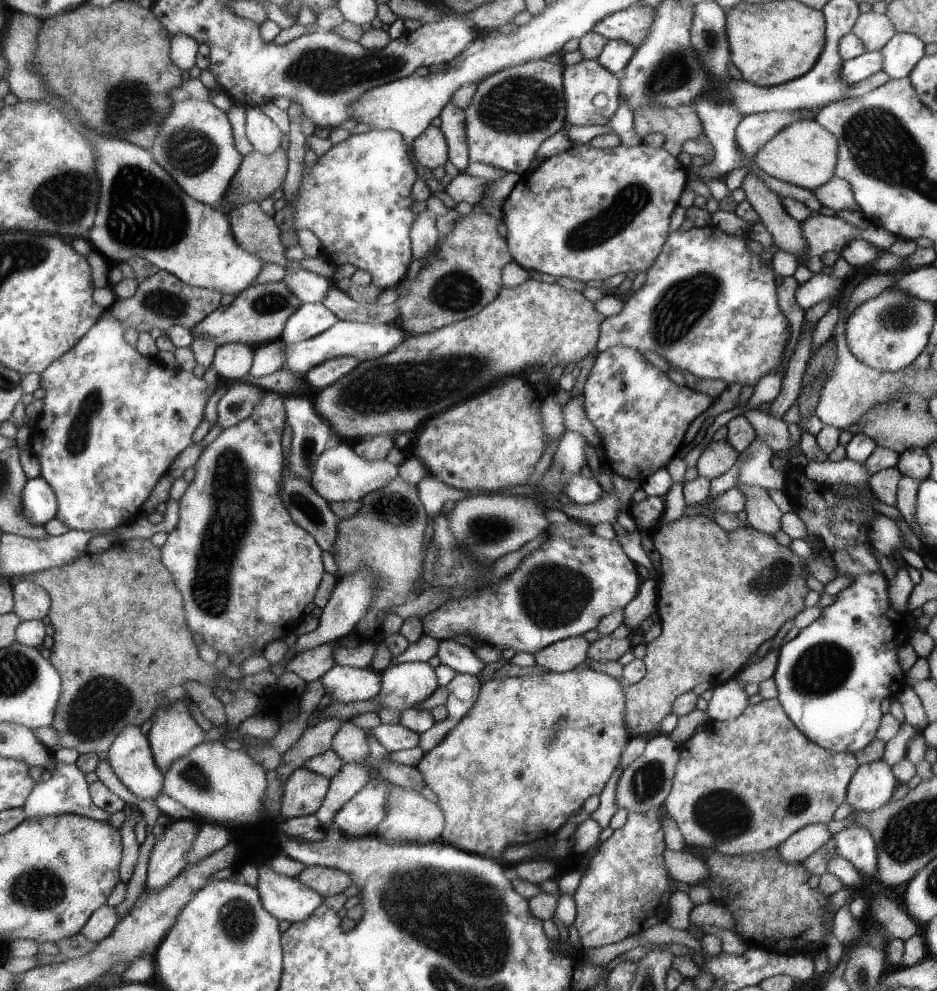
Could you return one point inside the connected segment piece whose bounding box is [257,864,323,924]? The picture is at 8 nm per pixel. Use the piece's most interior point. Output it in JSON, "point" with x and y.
{"point":[286,898]}

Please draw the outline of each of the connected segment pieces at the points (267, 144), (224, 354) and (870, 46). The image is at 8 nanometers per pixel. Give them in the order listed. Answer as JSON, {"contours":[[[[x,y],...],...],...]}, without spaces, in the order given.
{"contours":[[[[247,107],[246,114],[245,131],[253,150],[268,156],[278,152],[284,134],[274,120],[262,114],[260,107]]],[[[226,343],[217,347],[213,366],[220,380],[225,383],[238,382],[253,366],[256,349],[242,343]]],[[[860,13],[851,30],[865,44],[865,50],[881,51],[884,45],[897,33],[891,19],[885,14]]]]}

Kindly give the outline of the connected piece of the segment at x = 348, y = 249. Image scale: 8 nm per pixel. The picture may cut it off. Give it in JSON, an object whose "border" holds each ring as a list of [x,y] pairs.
{"border":[[[370,129],[369,132],[350,135],[346,140],[332,145],[332,148],[318,159],[315,166],[301,180],[295,230],[309,228],[320,239],[324,256],[335,266],[352,265],[365,270],[373,278],[373,284],[380,290],[396,288],[408,274],[413,264],[411,230],[414,224],[412,214],[412,186],[416,182],[416,170],[410,160],[410,148],[406,146],[401,132],[390,129]]]}

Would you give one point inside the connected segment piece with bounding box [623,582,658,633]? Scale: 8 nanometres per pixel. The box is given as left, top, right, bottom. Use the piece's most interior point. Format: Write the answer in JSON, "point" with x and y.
{"point":[636,611]}

